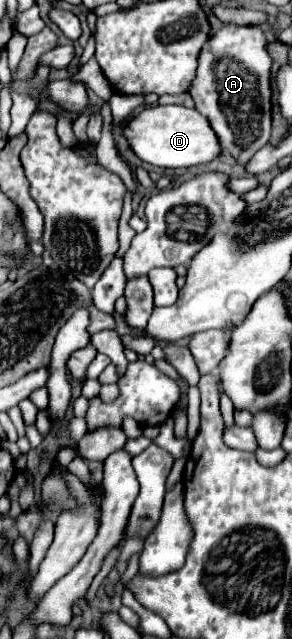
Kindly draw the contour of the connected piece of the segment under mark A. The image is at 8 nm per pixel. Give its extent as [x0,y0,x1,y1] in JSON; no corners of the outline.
[189,24,271,166]

